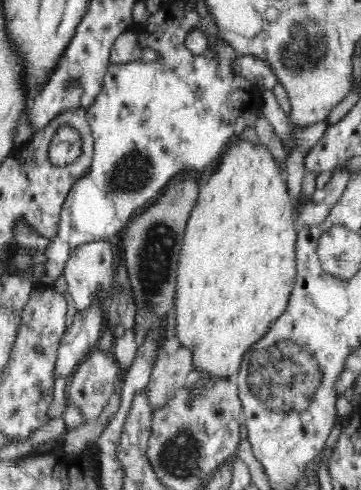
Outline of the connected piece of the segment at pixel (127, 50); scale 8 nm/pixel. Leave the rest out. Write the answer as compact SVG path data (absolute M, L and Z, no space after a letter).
M139 26L118 36L113 46L109 62L111 64L142 60L151 63L160 59L160 54L152 49L140 49L138 42Z

